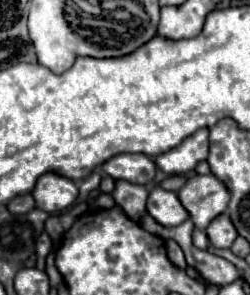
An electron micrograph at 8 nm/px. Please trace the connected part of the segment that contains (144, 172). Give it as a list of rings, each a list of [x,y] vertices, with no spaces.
[[[117,154],[109,158],[101,168],[115,182],[125,180],[125,182],[143,184],[143,186],[153,182],[155,170],[157,170],[153,158],[147,158],[145,154]]]

